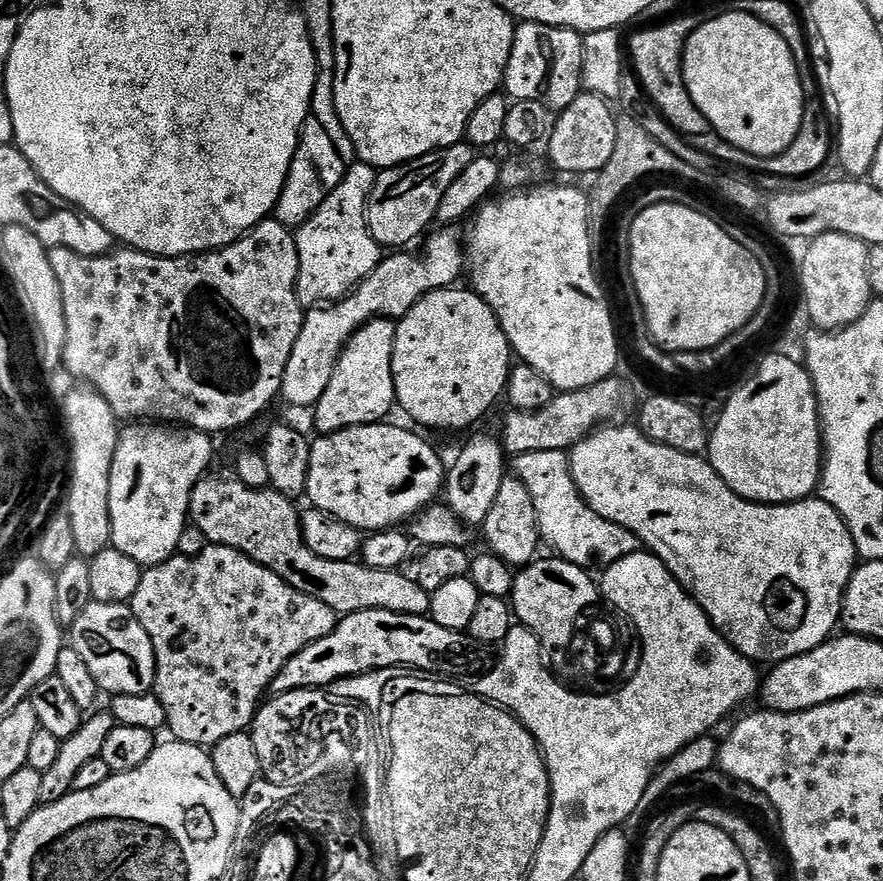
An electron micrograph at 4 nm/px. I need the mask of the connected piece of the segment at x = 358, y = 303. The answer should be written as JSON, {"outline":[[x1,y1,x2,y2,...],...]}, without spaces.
{"outline":[[444,226,436,230,440,232,433,231,427,237,427,240,429,239,428,245,425,246,424,253,421,256,411,256,411,251,408,250,400,250,395,254,385,255,381,259,380,265,363,282,356,285,347,296,333,303,311,309,305,315,302,330,298,334,298,342,294,342,294,350,290,350,290,362,286,362,286,370,282,374,282,386,279,395,284,396,285,402,293,404,296,408,315,409,330,382,331,376,334,374,334,366,338,362,345,344,363,324,381,318,399,321,400,317,406,315,428,292,433,292,439,288,453,287,459,281,456,279,463,272,465,275,466,272,466,244,462,236,460,240,460,230,456,226]]}

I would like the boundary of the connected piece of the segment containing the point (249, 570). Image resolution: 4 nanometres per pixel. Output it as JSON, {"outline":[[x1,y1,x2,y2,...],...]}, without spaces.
{"outline":[[208,544,196,556,181,556,175,554,161,564,152,567,145,567,142,574,142,582,138,582,138,590,134,590,134,598,130,601,130,607,134,618,142,622,142,630,150,634,150,642,154,646,156,655,156,686,154,695,162,702,162,710,166,710,167,731,172,731,177,741,181,744,193,744,205,750,211,749,222,738,230,738,230,734,238,734,245,731,251,725,253,718,256,716,256,709,260,707,265,699,264,691,267,693,271,689,274,678,310,642,318,638,326,638,335,630,338,623,338,614,326,602,318,602,318,598,302,594,294,586,290,586,278,574,271,572,266,566,254,562,246,554,242,554,233,548,227,548,221,544]]}

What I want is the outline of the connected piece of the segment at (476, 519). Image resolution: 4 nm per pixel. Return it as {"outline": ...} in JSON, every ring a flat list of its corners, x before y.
{"outline":[[478,434,472,437,457,456,453,466,446,474,444,496,446,503,465,524,469,526,483,525,486,515,494,504,495,496,499,493,504,477,508,474,508,462,503,443,499,437,488,434]]}

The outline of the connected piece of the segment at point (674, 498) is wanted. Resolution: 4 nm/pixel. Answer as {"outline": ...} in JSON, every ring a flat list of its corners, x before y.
{"outline":[[612,422,601,426,582,442,570,449,570,467,576,488,580,496,602,518,630,530,640,540,641,545,653,556,657,556,670,570,670,574,687,590,696,605,708,616,708,621,733,644,747,660,761,662,779,662,789,660,798,654,806,654,824,643,837,631,840,624,840,611,844,605,844,595,853,572,858,567,858,557,854,538,846,526,846,522,823,498,795,500,793,504,755,504,752,500,744,500,714,471,703,455,686,454,682,450,674,450,670,446,662,446,654,442,635,423]]}

